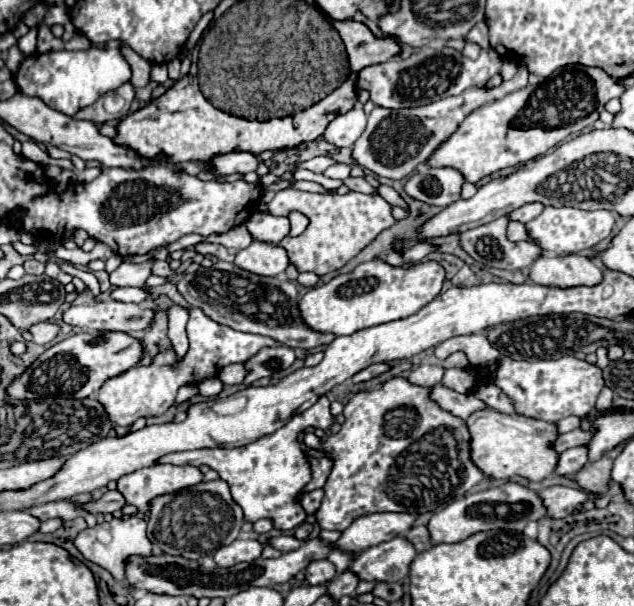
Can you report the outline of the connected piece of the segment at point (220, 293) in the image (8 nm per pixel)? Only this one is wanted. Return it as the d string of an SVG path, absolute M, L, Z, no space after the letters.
M213 262L209 268L199 268L195 272L187 272L179 284L179 294L193 308L201 308L209 318L219 324L225 324L233 330L261 334L277 340L289 348L313 350L323 344L329 344L335 336L313 332L313 328L305 328L301 324L301 316L297 314L297 288L287 278L265 278L251 274L243 268L237 268L231 262Z

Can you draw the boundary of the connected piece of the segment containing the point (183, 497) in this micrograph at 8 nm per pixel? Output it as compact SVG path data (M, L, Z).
M223 480L199 482L191 488L185 488L175 494L159 496L151 502L149 510L149 540L171 556L185 556L187 560L199 560L205 554L217 552L223 546L223 530L225 544L237 540L243 524L241 508L231 500L229 486Z

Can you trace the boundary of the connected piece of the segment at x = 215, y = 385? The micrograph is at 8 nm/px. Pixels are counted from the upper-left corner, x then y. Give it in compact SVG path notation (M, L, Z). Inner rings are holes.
M213 378L213 380L201 380L201 384L199 384L199 394L207 396L207 398L215 398L221 390L223 390L223 384L221 384L219 378Z

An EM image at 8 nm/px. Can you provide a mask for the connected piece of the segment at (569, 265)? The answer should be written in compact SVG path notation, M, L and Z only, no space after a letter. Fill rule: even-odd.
M543 256L533 262L531 280L541 286L555 286L555 288L575 288L575 286L593 286L601 284L603 270L597 260L585 256Z

